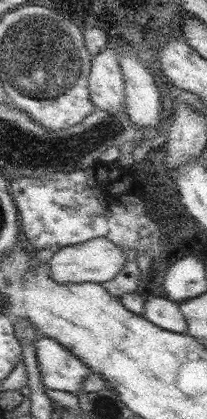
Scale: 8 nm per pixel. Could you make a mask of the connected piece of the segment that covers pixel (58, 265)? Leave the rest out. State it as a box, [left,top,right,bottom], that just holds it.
[46,237,126,284]

